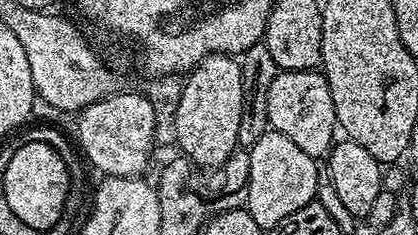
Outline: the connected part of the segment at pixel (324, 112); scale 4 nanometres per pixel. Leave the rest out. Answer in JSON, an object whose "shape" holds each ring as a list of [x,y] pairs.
{"shape":[[[320,70],[278,71],[275,81],[271,81],[267,89],[267,117],[272,130],[295,141],[295,145],[313,159],[324,160],[333,150],[333,134],[339,131],[335,101],[331,101],[331,89]]]}

